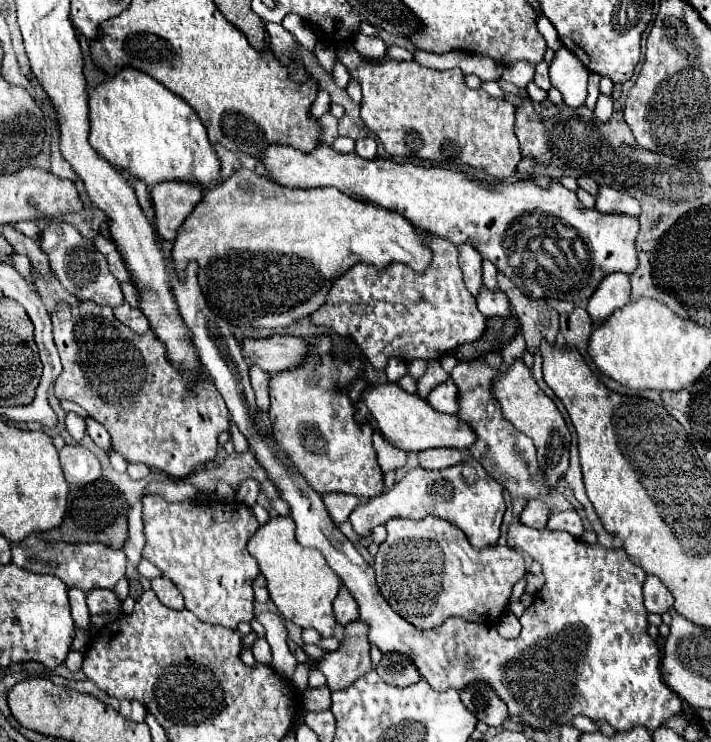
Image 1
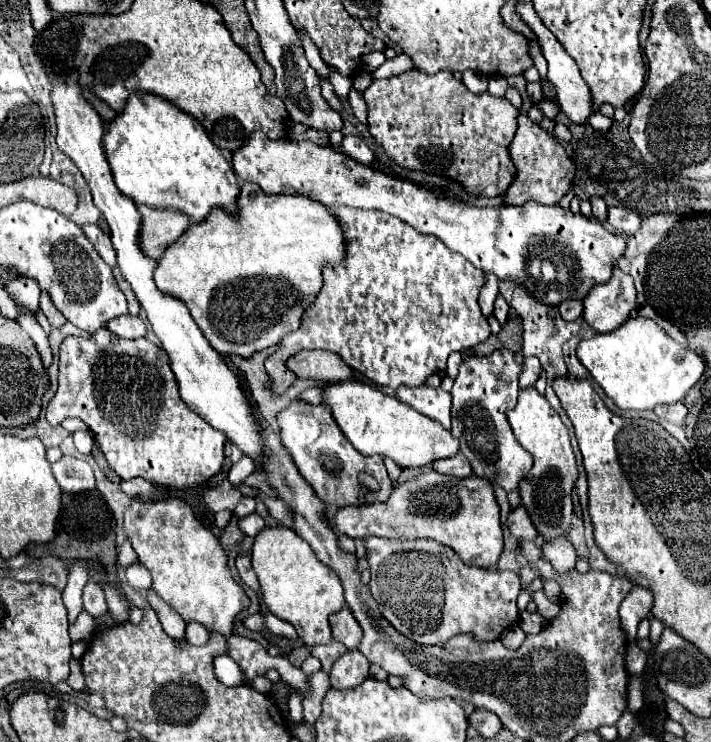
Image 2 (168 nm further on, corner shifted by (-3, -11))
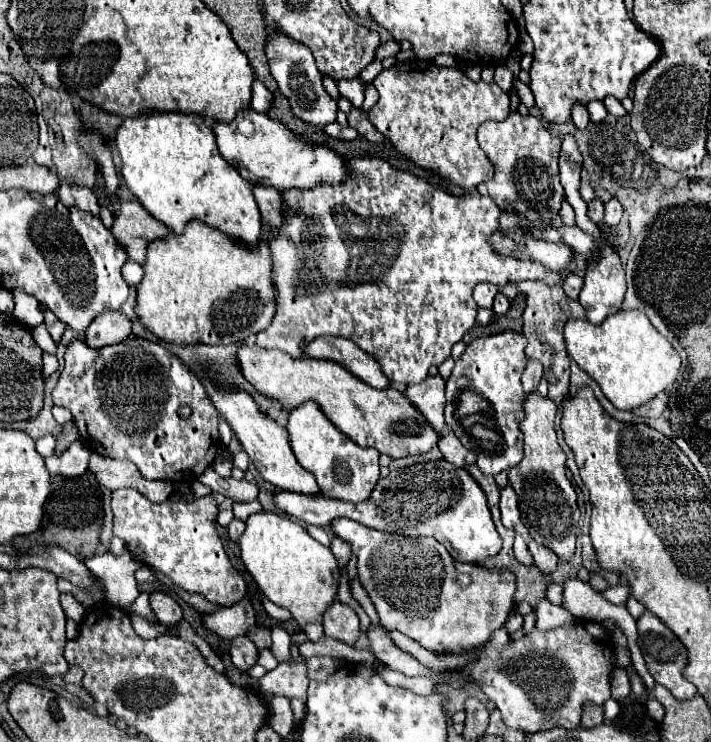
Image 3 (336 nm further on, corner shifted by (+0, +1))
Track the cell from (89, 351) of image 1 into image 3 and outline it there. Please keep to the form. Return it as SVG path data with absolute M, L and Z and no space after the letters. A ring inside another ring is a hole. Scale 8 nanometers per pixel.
M130 336L120 344L98 350L88 348L86 340L76 338L66 348L64 370L52 390L52 400L56 406L64 406L72 412L80 440L82 444L88 444L90 452L116 460L130 460L148 480L188 482L198 478L214 462L222 448L218 436L218 412L206 398L198 380L194 380L192 390L176 388L170 378L170 360L172 354L162 344L138 336ZM182 406L190 408L190 416L184 418L178 414Z

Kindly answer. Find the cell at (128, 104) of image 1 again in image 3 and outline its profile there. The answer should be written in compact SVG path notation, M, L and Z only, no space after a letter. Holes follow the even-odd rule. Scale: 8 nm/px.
M144 112L134 120L124 120L122 126L116 130L116 140L114 140L120 160L122 160L122 180L126 188L140 200L148 212L168 224L174 232L182 232L184 224L190 220L202 220L226 234L232 234L246 244L256 244L258 234L260 234L260 212L256 206L256 200L252 196L252 184L240 176L240 172L228 164L218 148L216 148L216 138L212 128L206 124L206 120L200 114L186 112Z

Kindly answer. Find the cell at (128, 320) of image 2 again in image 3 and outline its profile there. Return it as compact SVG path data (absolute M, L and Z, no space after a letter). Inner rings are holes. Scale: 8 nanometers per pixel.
M116 310L116 312L102 312L86 330L86 342L92 348L102 348L108 344L118 344L132 334L132 320Z

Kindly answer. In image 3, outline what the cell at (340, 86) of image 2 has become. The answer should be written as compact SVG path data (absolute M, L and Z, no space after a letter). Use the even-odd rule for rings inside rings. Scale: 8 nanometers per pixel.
M340 80L338 88L340 88L340 96L348 98L356 108L362 106L362 100L364 100L364 82L362 80Z

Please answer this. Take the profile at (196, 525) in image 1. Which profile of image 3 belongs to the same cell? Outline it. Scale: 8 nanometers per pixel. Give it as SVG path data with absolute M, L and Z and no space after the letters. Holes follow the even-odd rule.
M120 488L112 492L112 512L114 536L122 538L140 562L162 572L176 586L186 592L198 592L208 602L220 606L232 606L246 596L246 582L230 564L214 528L218 506L213 497L204 496L192 502L166 500L154 504L134 488Z

